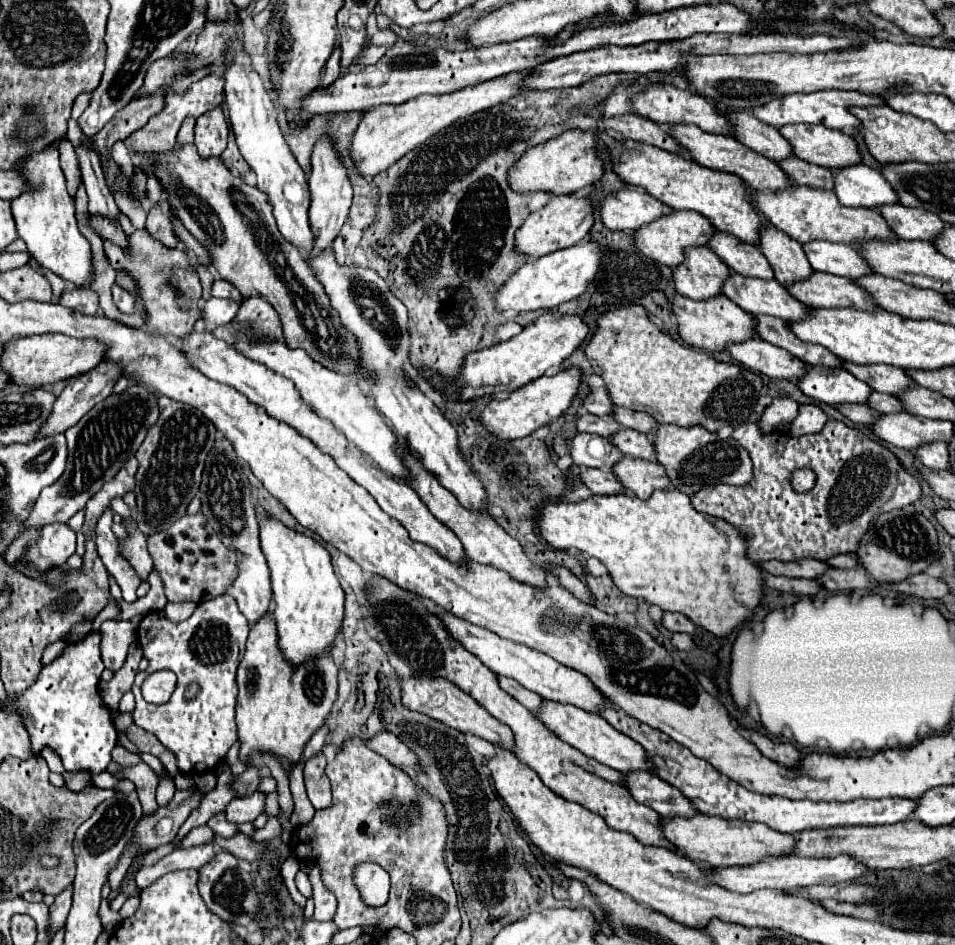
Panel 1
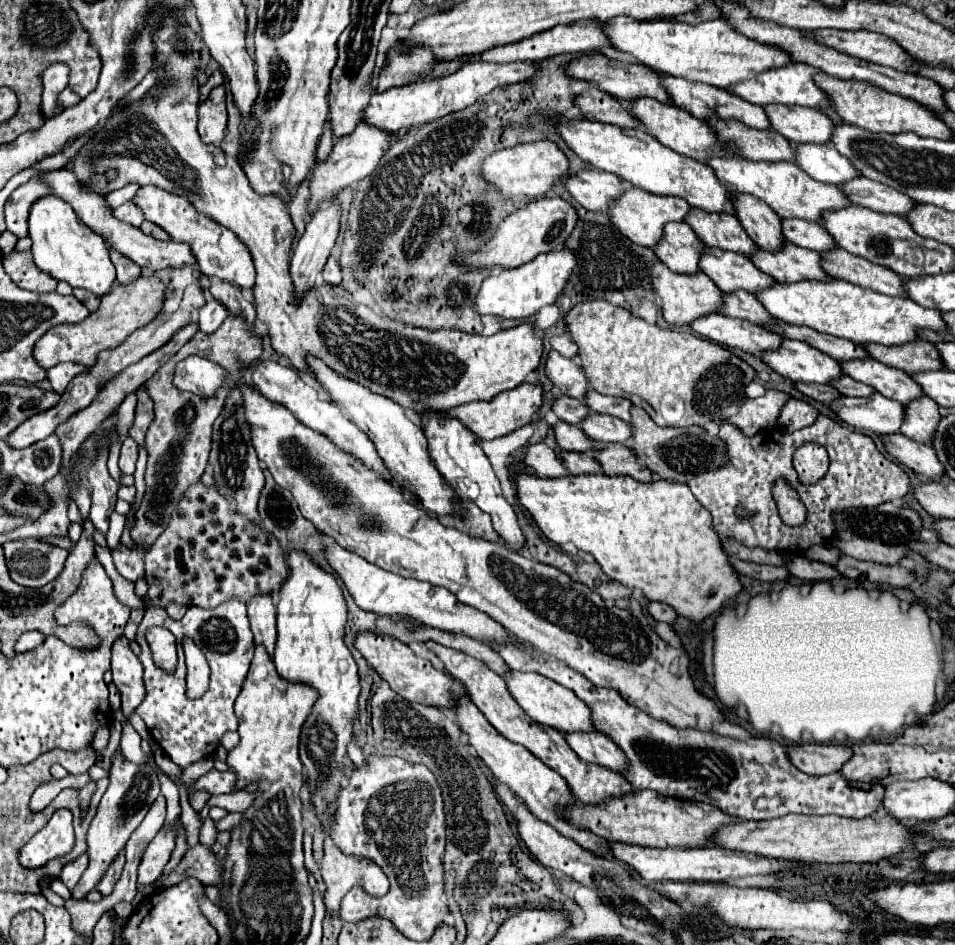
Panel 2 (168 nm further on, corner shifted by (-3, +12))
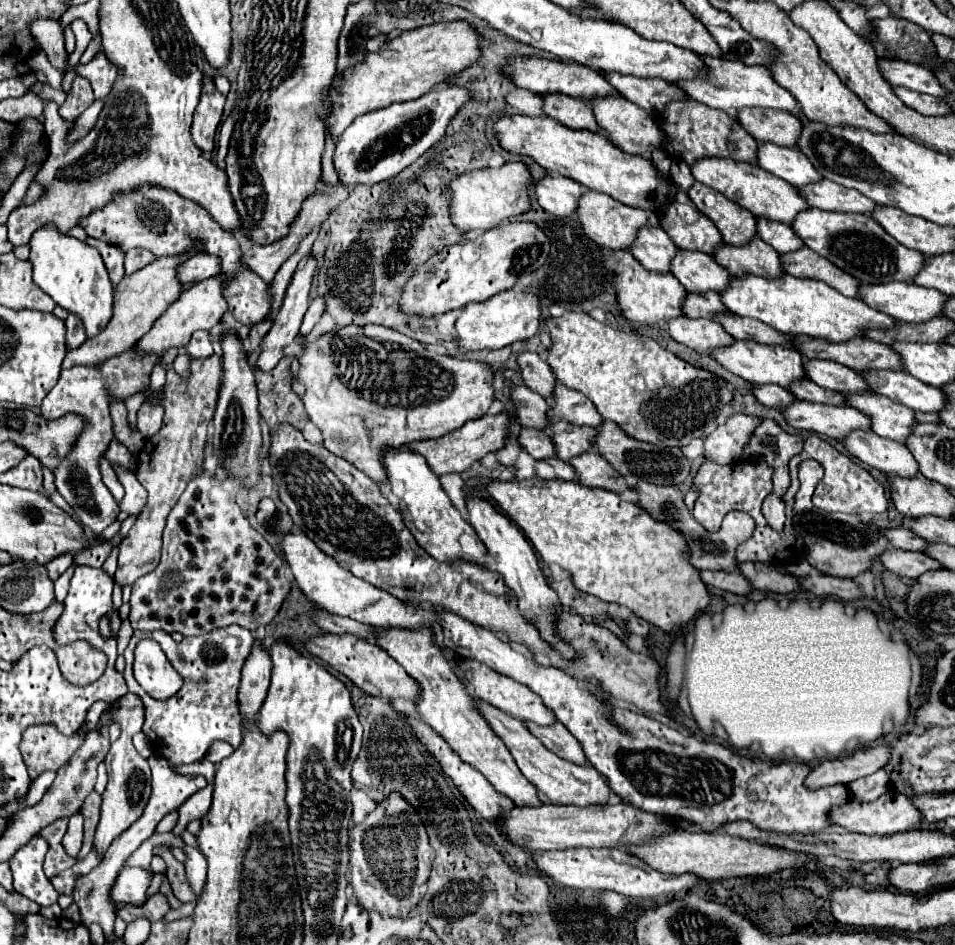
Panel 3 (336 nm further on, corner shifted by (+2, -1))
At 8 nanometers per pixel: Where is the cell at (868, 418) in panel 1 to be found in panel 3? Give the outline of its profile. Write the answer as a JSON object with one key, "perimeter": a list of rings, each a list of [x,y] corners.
{"perimeter":[[[752,385],[752,393],[758,403],[762,403],[766,407],[776,407],[776,409],[794,401],[794,397],[792,397],[792,393],[788,393],[788,389],[776,387],[776,385]]]}

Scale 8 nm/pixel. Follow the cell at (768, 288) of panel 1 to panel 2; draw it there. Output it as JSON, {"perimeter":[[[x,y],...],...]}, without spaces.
{"perimeter":[[[705,248],[705,254],[701,256],[701,270],[723,292],[747,290],[751,294],[759,294],[775,284],[775,278],[761,272],[747,256],[717,248]]]}

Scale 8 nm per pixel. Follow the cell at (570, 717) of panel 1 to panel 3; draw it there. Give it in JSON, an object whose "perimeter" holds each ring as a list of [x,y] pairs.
{"perimeter":[[[458,659],[458,669],[464,673],[464,679],[468,681],[472,693],[478,699],[502,709],[504,713],[508,713],[508,715],[512,715],[516,719],[534,721],[538,725],[552,725],[556,721],[556,719],[552,719],[552,711],[548,711],[544,707],[544,703],[540,703],[540,697],[532,689],[528,689],[526,685],[522,685],[522,683],[514,681],[514,679],[508,679],[506,675],[496,673],[490,667],[486,667],[484,663],[478,663],[474,659]]]}

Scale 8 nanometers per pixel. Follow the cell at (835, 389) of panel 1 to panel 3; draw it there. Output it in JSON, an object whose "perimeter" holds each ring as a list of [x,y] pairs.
{"perimeter":[[[744,339],[744,341],[732,341],[730,345],[712,349],[710,357],[714,357],[726,371],[730,371],[750,383],[756,383],[756,385],[774,383],[780,387],[790,387],[790,383],[794,379],[804,379],[802,355],[796,349],[790,349],[784,345],[764,345],[764,343],[756,343],[752,339]]]}

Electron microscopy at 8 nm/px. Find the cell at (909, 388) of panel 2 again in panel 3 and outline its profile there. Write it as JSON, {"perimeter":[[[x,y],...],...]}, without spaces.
{"perimeter":[[[804,359],[802,363],[806,377],[824,389],[832,389],[838,393],[866,391],[864,379],[858,379],[856,371],[844,365],[832,361],[818,361],[818,359]]]}

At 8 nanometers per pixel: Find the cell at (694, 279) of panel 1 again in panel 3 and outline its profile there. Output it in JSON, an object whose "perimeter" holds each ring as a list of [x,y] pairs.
{"perimeter":[[[642,227],[638,231],[636,241],[628,247],[628,251],[648,271],[668,273],[668,263],[676,253],[676,245],[662,227]]]}

